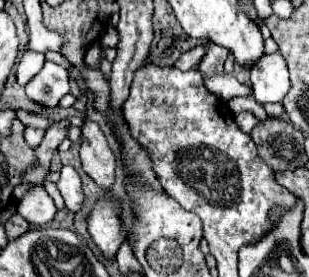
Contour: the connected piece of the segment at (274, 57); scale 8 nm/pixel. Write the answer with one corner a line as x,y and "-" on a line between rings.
280,52
264,54
258,60
258,64
252,66
250,82
252,82
252,92
258,104
282,102
282,98
290,90
288,68
282,54

